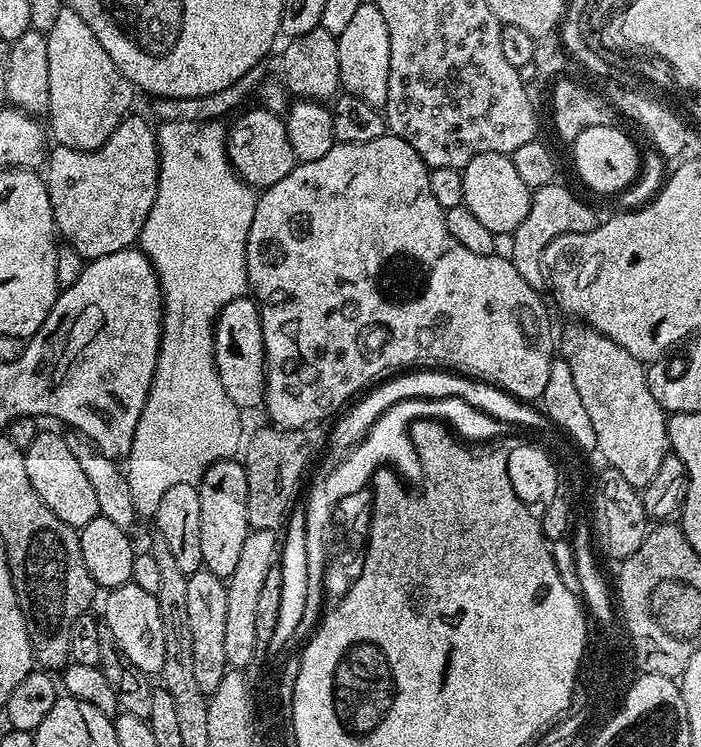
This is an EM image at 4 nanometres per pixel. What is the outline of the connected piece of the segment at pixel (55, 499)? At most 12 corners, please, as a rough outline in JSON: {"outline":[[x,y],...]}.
{"outline":[[58,431],[23,449],[34,494],[81,529],[98,497]]}

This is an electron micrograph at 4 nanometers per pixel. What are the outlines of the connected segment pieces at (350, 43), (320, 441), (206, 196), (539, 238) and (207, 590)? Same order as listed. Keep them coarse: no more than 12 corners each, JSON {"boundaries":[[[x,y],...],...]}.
{"boundaries":[[[362,2],[336,41],[341,89],[383,109],[390,30]],[[323,427],[260,428],[242,452],[248,526],[283,529]],[[219,119],[163,121],[138,247],[164,305],[137,517],[241,451],[216,317],[257,193]],[[560,182],[535,189],[512,265],[540,290],[544,247],[598,215]],[[223,579],[186,582],[194,675],[206,694],[230,671]]]}

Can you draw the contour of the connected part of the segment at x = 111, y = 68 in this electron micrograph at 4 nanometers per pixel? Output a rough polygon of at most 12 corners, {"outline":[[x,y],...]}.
{"outline":[[64,8],[46,35],[56,144],[92,152],[133,111],[90,26]]}

